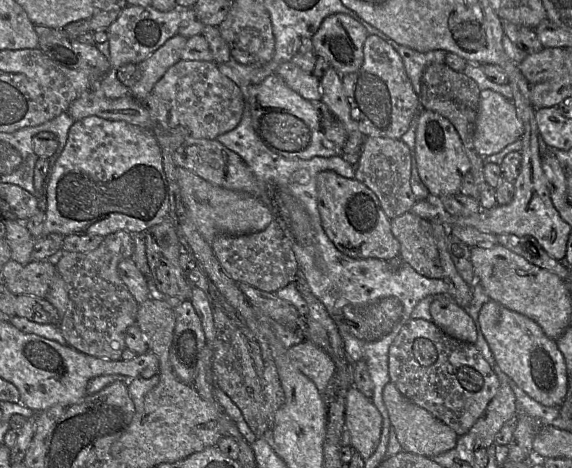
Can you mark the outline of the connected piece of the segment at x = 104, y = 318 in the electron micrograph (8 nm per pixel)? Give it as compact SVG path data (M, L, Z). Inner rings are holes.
M116 231L104 237L99 247L86 253L64 252L56 265L57 274L65 282L69 303L59 322L59 329L67 344L85 354L106 360L121 360L126 347L125 332L136 321L139 304L118 274L118 264L123 259L132 259L135 243L132 234Z

